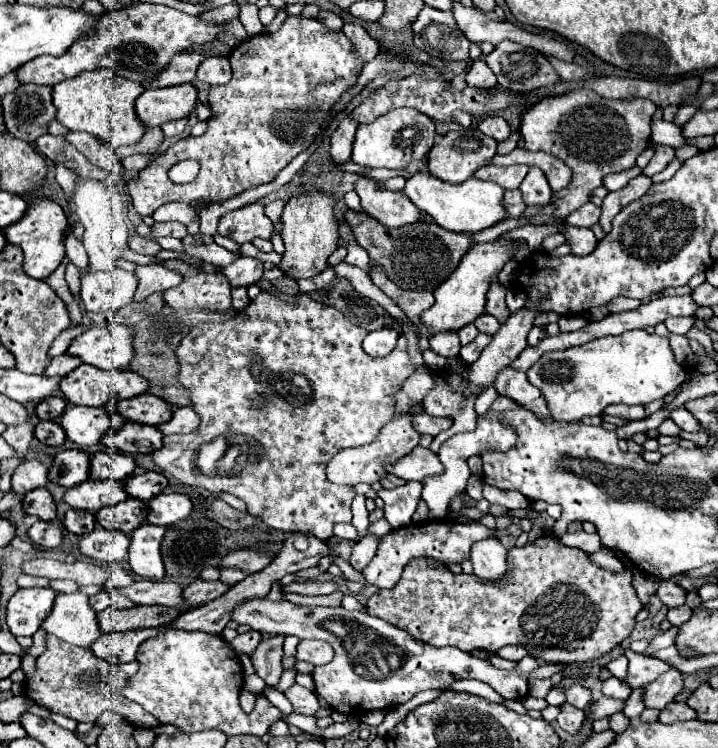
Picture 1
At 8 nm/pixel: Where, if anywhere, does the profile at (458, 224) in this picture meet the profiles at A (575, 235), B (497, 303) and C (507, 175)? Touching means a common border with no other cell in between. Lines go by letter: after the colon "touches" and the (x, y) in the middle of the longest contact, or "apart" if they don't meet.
A: apart
B: apart
C: touches (490, 181)

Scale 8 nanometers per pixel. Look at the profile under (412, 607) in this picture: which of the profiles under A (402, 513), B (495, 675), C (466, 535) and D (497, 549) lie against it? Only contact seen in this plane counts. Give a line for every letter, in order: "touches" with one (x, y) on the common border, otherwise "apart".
A: apart
B: touches (412, 635)
C: touches (407, 564)
D: touches (498, 577)

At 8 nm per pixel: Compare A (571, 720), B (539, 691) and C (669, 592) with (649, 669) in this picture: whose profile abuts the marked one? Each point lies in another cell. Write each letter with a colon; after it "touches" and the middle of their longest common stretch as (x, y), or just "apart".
A: apart
B: apart
C: apart

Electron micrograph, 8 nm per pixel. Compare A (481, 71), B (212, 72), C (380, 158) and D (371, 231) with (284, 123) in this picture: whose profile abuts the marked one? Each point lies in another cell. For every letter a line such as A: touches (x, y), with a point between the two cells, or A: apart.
A: apart
B: touches (231, 74)
C: apart
D: apart

